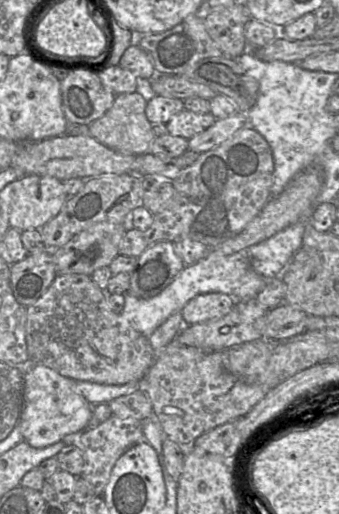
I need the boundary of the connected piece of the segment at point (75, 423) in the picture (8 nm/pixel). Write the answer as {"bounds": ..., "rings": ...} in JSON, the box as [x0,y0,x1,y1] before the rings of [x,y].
{"bounds":[18,365,93,448],"rings":[[[34,365],[23,374],[22,396],[23,407],[18,425],[23,441],[34,448],[44,448],[59,441],[72,444],[73,439],[88,428],[92,419],[93,406],[79,393],[75,381],[43,365]]]}

